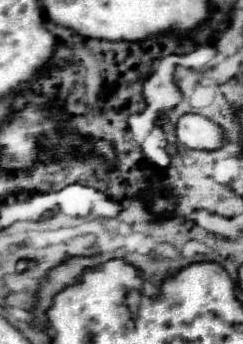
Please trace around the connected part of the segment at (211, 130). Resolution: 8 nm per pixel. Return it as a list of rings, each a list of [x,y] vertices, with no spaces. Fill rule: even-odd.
[[[199,114],[181,116],[177,122],[177,138],[193,150],[219,150],[225,144],[225,130]]]

